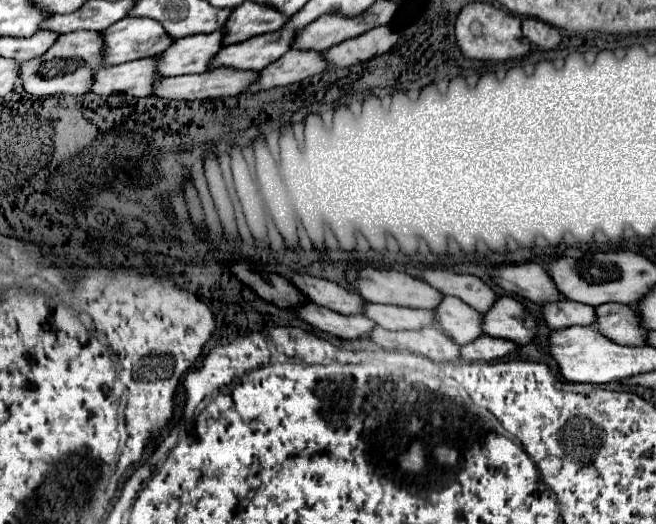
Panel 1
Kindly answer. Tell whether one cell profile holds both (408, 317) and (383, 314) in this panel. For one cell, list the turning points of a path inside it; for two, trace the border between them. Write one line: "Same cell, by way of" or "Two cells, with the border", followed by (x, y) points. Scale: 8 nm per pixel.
Same cell, by way of (396, 315)

